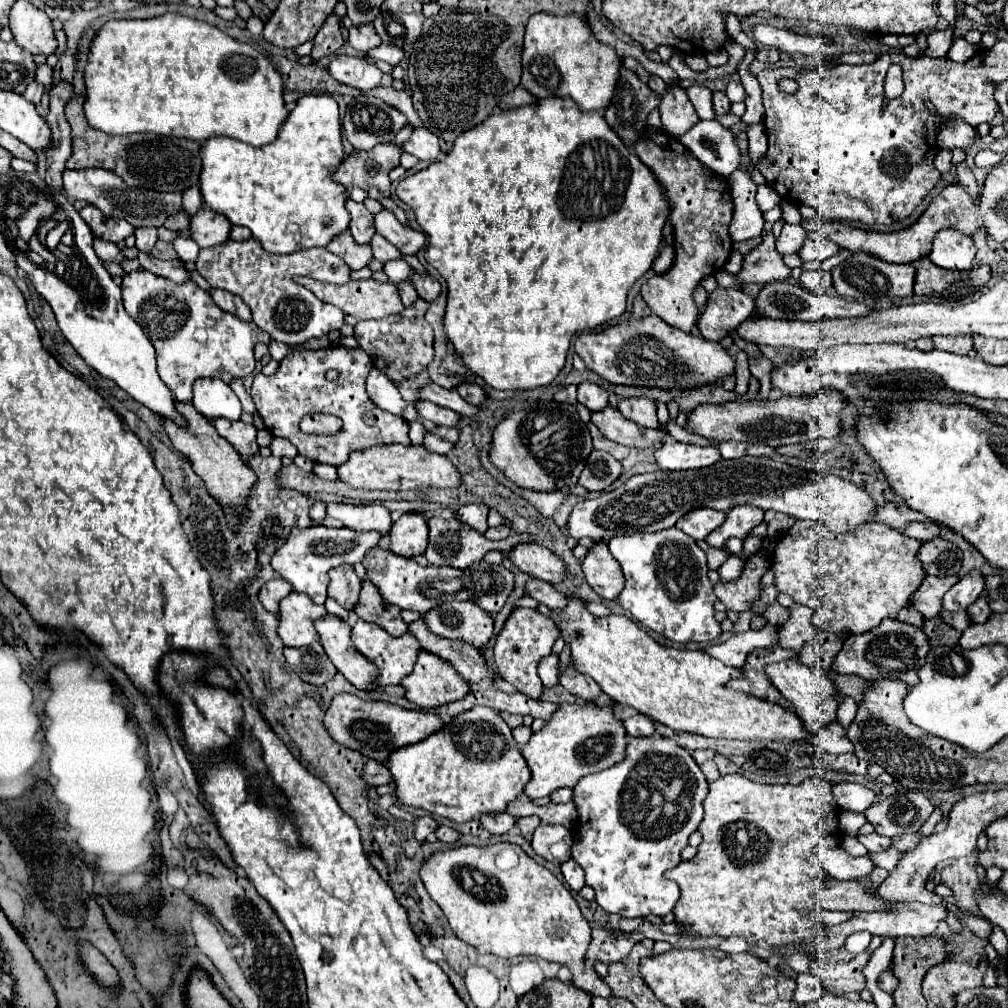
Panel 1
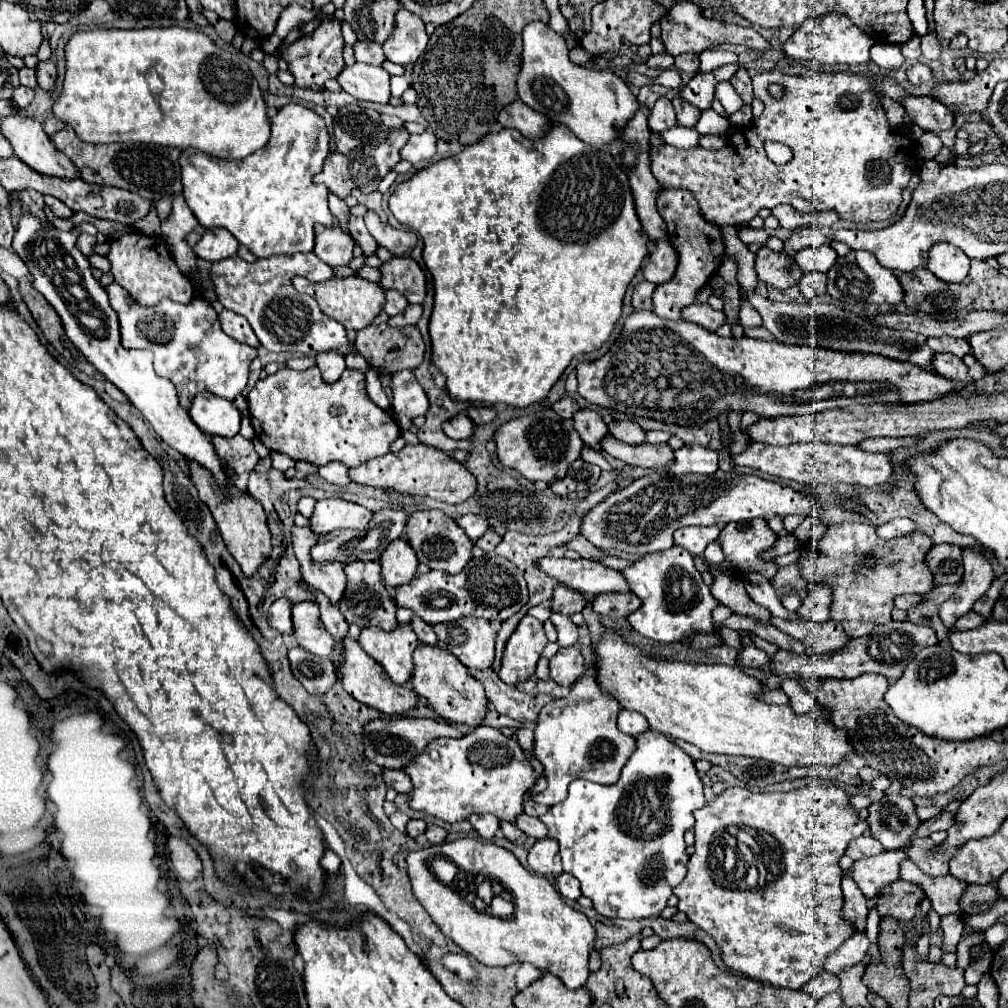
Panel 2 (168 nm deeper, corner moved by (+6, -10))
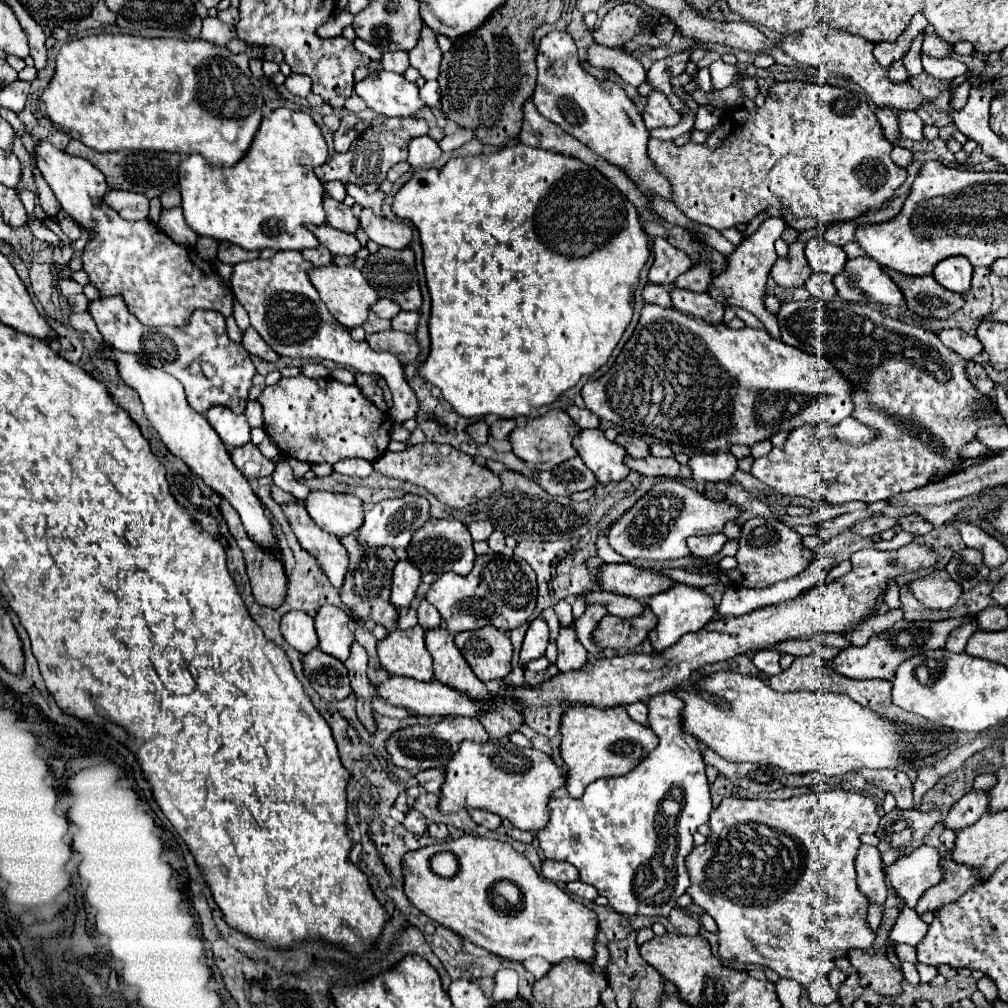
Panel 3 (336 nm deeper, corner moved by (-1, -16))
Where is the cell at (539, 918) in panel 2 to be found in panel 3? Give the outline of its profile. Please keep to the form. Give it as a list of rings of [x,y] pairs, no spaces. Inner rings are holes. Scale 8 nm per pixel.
[[[461,836],[455,840],[443,840],[431,846],[425,846],[415,852],[407,852],[403,856],[403,874],[405,874],[405,894],[407,898],[429,918],[433,918],[437,924],[449,928],[461,938],[467,938],[475,946],[497,954],[501,958],[513,960],[513,962],[525,962],[531,956],[541,956],[545,958],[551,966],[563,962],[565,958],[573,958],[579,962],[593,964],[595,960],[595,938],[599,932],[599,922],[593,910],[587,906],[575,902],[565,894],[557,884],[541,878],[529,860],[515,852],[507,842],[497,842],[489,838],[479,838],[479,836]],[[437,852],[453,852],[457,858],[457,874],[453,878],[441,878],[431,870],[431,858]],[[499,880],[509,880],[521,890],[521,910],[515,916],[509,914],[499,914],[493,904],[489,902],[489,890],[495,882]]]

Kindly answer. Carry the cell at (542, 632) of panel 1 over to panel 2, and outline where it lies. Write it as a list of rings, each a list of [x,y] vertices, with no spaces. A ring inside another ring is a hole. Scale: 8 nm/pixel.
[[[526,614],[506,644],[502,668],[498,672],[500,678],[510,686],[528,680],[536,670],[536,662],[546,642],[542,622]]]

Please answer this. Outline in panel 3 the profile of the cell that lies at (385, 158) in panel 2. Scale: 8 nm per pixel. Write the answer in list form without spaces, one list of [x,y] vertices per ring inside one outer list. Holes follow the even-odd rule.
[[[375,118],[369,126],[369,130],[359,136],[359,140],[355,140],[355,144],[351,144],[349,152],[345,154],[333,154],[329,156],[327,164],[317,168],[317,176],[321,182],[331,182],[331,180],[339,180],[343,184],[355,184],[359,188],[363,188],[365,192],[373,194],[375,190],[379,190],[381,182],[387,176],[387,170],[399,162],[403,162],[407,158],[407,146],[413,138],[427,134],[427,122],[425,120],[413,120],[413,118]]]

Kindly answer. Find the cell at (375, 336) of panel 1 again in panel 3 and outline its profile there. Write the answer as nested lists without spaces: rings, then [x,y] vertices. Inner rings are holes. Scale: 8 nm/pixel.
[[[397,330],[375,332],[369,336],[369,346],[377,352],[391,352],[403,364],[411,364],[419,356],[419,342],[415,336]]]

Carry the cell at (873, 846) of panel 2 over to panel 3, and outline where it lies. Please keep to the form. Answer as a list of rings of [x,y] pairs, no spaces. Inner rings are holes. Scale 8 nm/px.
[[[861,846],[857,852],[857,886],[869,900],[869,904],[883,906],[887,898],[887,886],[883,880],[883,862],[875,846]]]

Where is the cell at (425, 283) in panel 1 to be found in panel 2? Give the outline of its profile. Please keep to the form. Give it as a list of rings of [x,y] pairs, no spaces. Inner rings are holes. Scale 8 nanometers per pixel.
[[[392,256],[380,264],[380,286],[386,290],[398,290],[410,304],[422,304],[426,296],[426,278],[420,266],[410,256]]]

